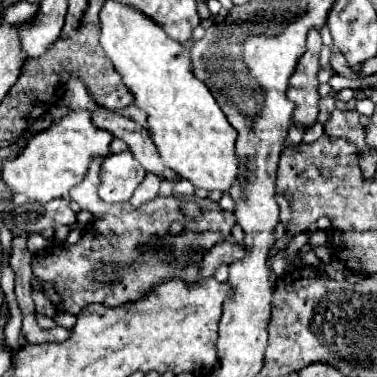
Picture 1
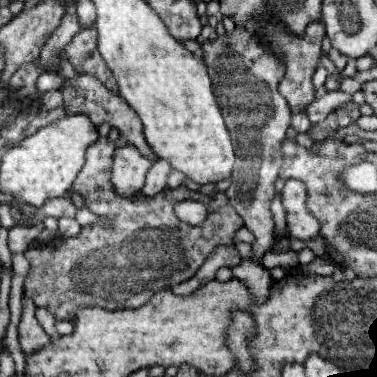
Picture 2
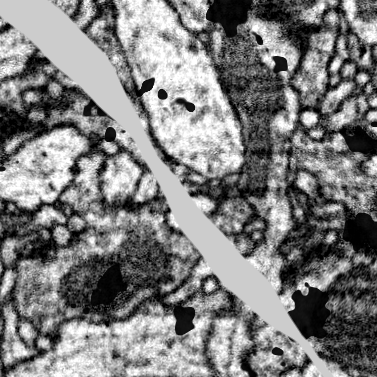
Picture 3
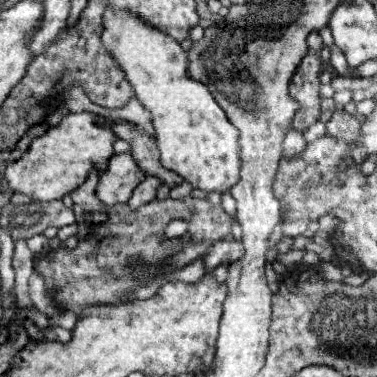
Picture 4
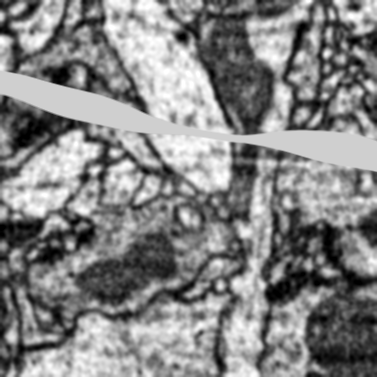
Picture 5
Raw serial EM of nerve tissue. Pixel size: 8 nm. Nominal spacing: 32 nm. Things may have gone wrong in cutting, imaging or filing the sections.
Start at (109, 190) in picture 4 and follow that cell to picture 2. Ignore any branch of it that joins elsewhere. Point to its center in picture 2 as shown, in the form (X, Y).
(129, 168)

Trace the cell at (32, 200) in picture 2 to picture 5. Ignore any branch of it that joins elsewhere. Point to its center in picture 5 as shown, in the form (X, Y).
(54, 174)

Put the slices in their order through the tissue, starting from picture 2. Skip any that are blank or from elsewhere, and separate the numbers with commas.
2, 3, 5, 1, 4

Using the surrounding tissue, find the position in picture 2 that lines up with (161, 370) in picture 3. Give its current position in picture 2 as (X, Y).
(176, 357)

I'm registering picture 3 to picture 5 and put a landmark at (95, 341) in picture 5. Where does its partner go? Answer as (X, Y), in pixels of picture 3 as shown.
(79, 349)

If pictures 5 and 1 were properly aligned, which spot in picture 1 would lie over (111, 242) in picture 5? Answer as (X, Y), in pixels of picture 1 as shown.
(112, 237)

